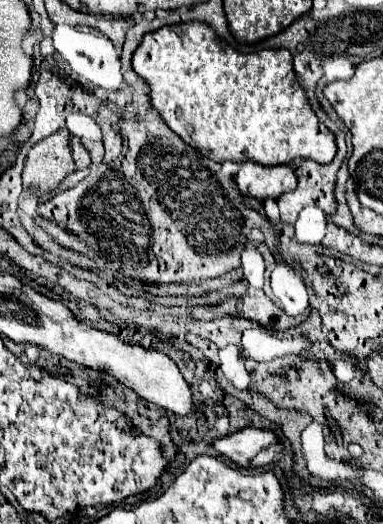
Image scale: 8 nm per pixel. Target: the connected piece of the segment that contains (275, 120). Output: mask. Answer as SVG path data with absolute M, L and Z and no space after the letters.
M178 23L144 35L132 55L132 69L148 85L152 109L158 111L164 123L180 135L186 145L208 159L218 163L252 161L262 167L274 167L288 165L298 157L316 163L330 163L336 155L334 135L310 109L304 89L296 83L292 55L286 49L264 49L246 55L232 49L226 41L220 41L206 23Z

